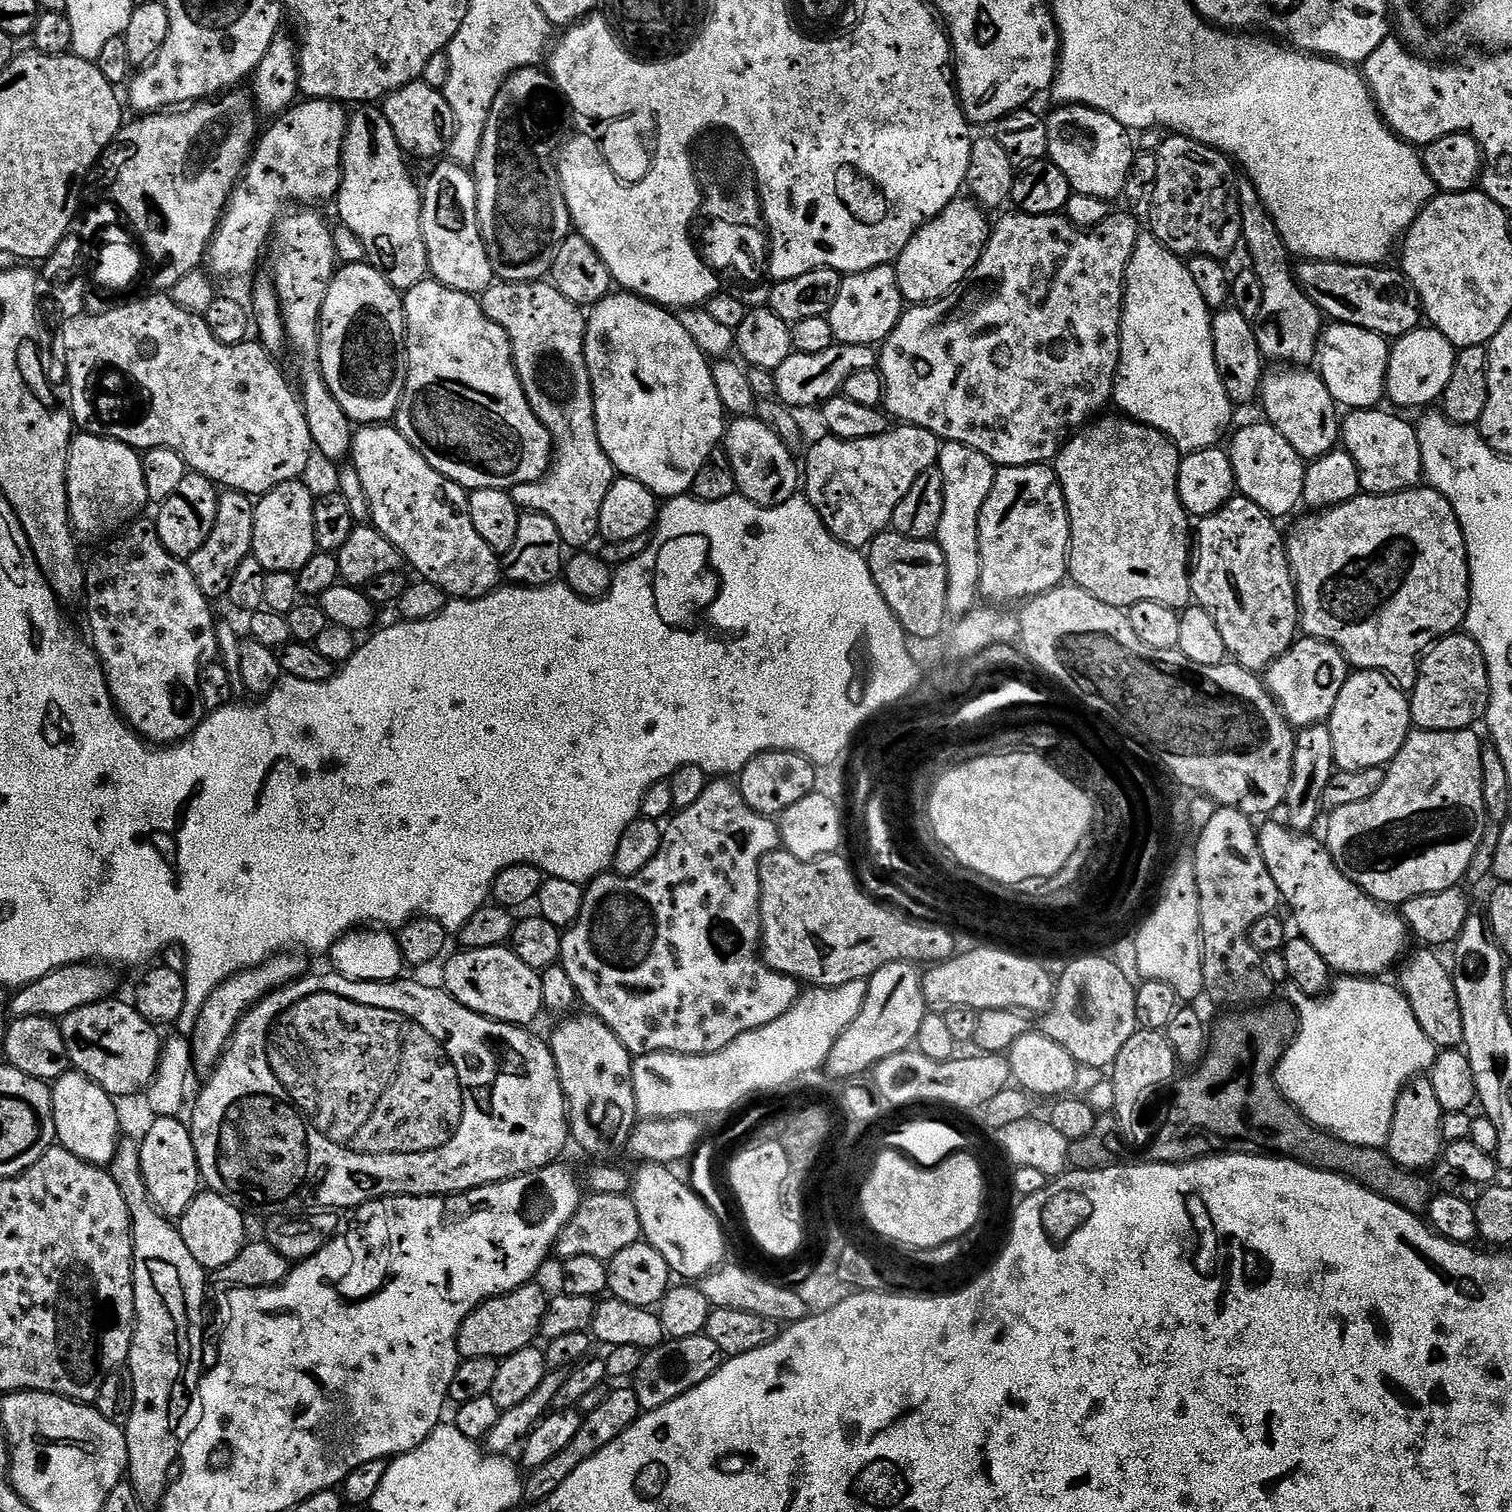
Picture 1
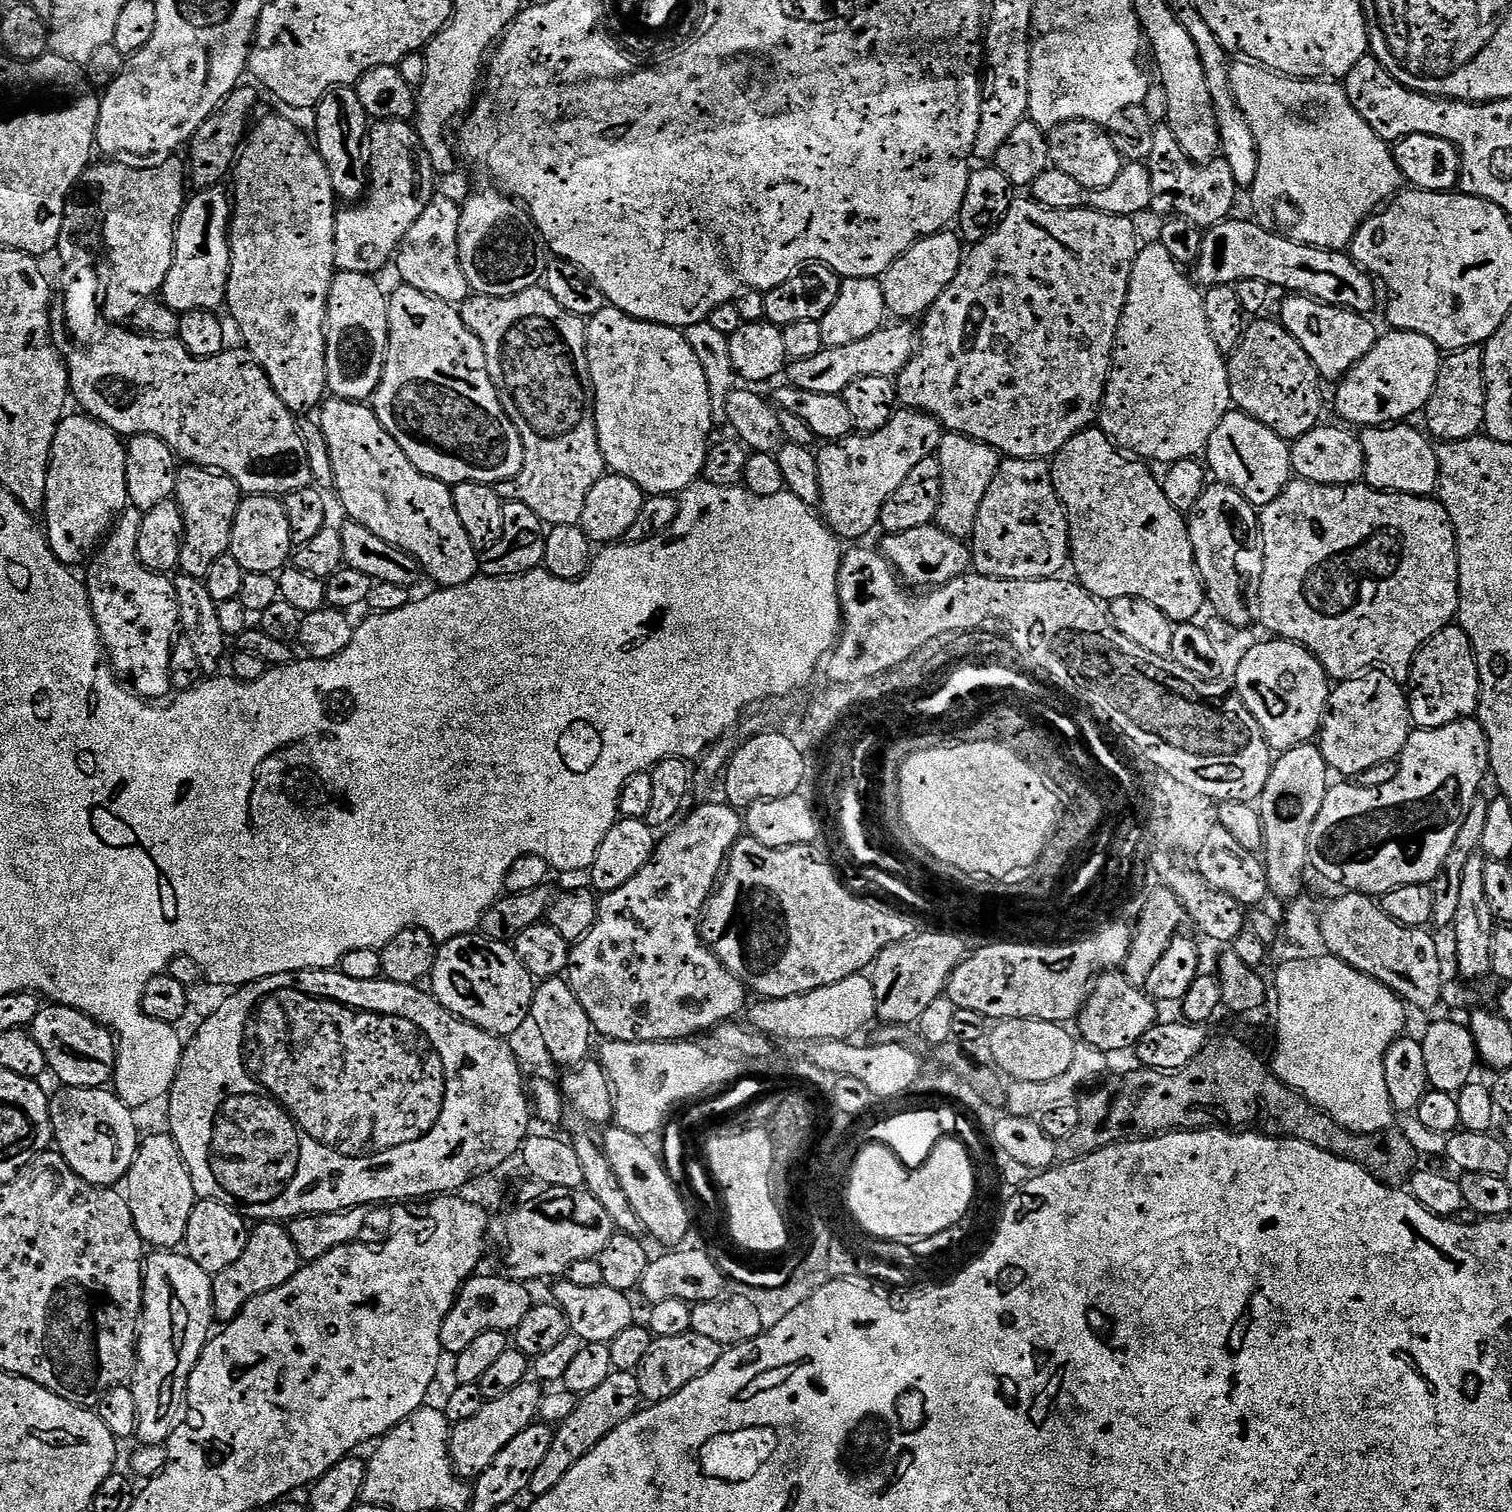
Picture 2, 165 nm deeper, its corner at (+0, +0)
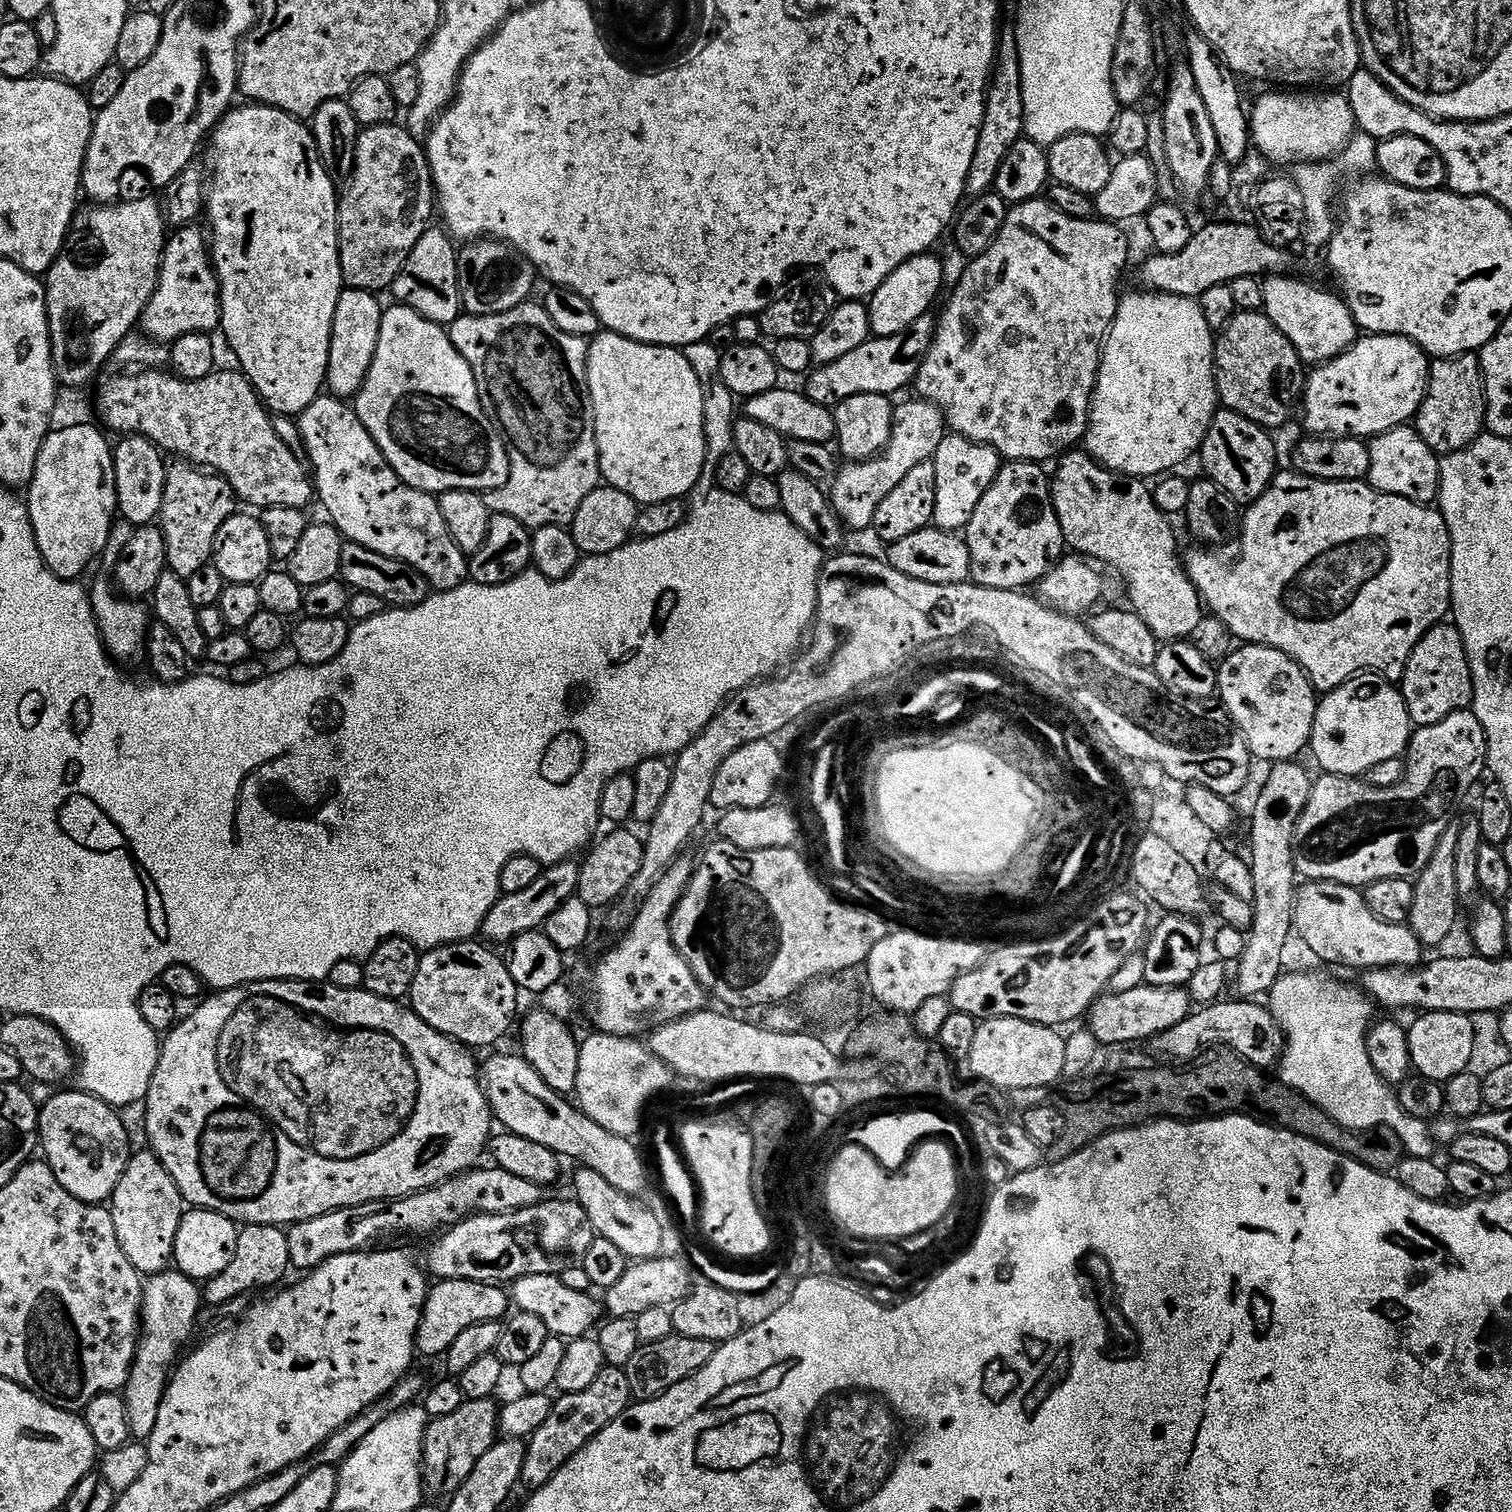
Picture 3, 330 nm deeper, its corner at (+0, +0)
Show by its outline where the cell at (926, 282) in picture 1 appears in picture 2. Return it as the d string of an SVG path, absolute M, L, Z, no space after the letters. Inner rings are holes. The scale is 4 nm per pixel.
M945 230L919 240L881 277L881 296L885 309L898 320L914 320L916 316L925 315L954 280L963 255L964 244L955 231Z

